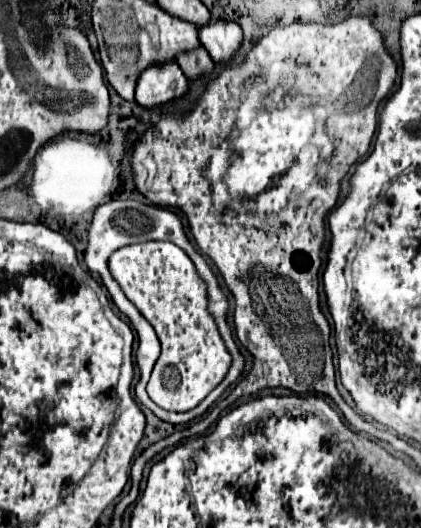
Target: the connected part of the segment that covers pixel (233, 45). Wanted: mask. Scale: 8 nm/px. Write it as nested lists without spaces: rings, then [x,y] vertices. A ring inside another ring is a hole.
[[[217,20],[199,28],[201,44],[209,52],[209,56],[213,56],[215,64],[229,62],[235,56],[235,52],[241,48],[243,32],[237,26],[239,24],[235,22]]]

